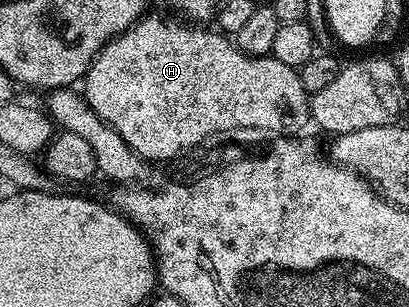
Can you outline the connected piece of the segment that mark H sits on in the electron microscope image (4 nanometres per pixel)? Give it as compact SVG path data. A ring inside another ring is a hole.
M152 16L141 17L131 29L119 33L92 60L91 67L82 78L85 103L145 162L168 161L202 144L207 137L216 137L231 129L273 133L273 138L279 139L299 134L303 130L300 128L309 124L310 95L302 87L297 70L286 67L286 63L278 63L278 59L271 55L246 55L225 34L211 28L197 27L175 16Z

